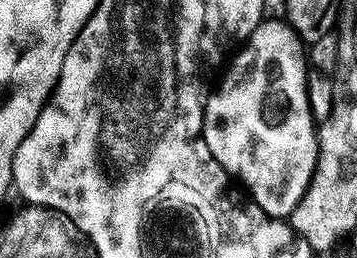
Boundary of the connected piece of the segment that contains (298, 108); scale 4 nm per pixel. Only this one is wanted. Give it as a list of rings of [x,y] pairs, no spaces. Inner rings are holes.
[[[277,17],[262,18],[260,25],[228,60],[220,76],[221,84],[208,92],[205,101],[201,137],[207,141],[211,157],[215,157],[215,161],[219,161],[219,165],[223,165],[225,172],[236,182],[238,179],[249,190],[248,198],[273,219],[288,220],[307,193],[317,164],[318,128],[315,119],[313,123],[313,111],[309,108],[311,92],[308,77],[311,67],[305,64],[305,51],[306,44],[289,28],[288,23]]]

